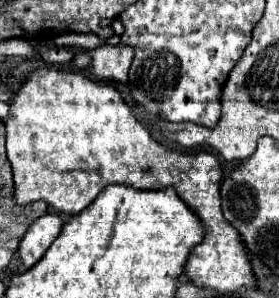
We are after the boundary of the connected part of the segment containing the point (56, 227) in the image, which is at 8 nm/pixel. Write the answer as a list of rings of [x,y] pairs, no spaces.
[[[46,213],[28,227],[26,235],[20,241],[20,249],[18,249],[26,269],[36,265],[44,257],[52,241],[58,237],[60,229],[62,229],[62,221],[56,213]]]

